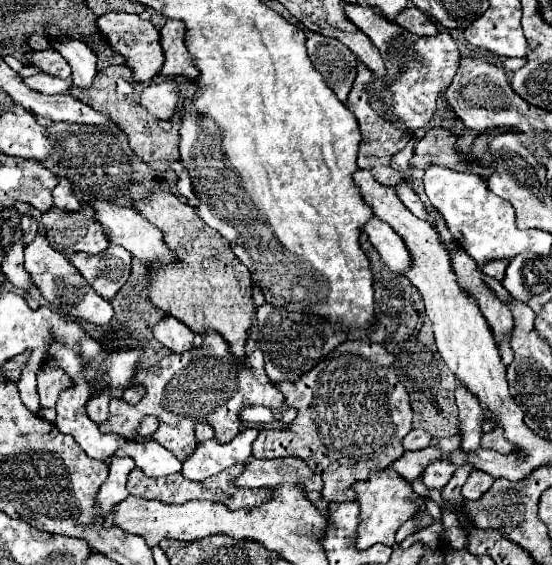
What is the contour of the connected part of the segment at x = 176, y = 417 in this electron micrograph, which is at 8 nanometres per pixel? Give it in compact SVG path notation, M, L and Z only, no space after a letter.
M213 331L203 335L203 347L193 349L185 355L167 355L157 365L135 371L133 387L145 387L143 399L135 405L127 403L125 399L111 399L109 419L99 425L99 431L117 433L129 441L145 439L137 433L137 427L145 415L155 415L159 419L159 429L151 435L151 439L161 443L179 461L183 461L197 443L195 441L197 423L209 423L215 429L217 443L229 443L243 427L241 421L243 407L263 405L269 407L271 411L281 411L281 407L285 405L285 395L267 377L263 369L263 355L259 351L257 339L249 336L245 359L239 363L229 353L229 345L225 343L225 339Z

